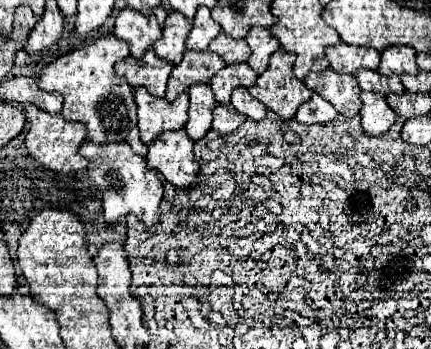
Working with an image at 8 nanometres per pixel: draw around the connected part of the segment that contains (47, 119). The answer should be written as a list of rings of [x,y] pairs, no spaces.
[[[26,104],[24,112],[26,112],[26,118],[30,118],[30,128],[26,132],[24,144],[28,148],[28,154],[34,160],[38,160],[44,168],[48,168],[52,172],[58,172],[58,174],[78,172],[78,170],[82,170],[82,168],[88,166],[88,160],[84,160],[78,154],[78,148],[80,148],[80,144],[86,138],[84,126],[80,126],[76,122],[64,122],[64,118],[60,114],[42,112],[40,108],[36,108],[32,104]]]

